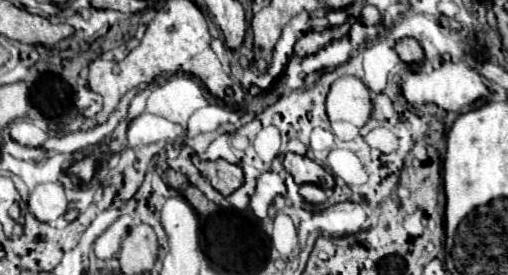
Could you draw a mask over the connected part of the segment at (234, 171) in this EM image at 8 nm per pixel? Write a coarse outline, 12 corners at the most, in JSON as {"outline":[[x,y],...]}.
{"outline":[[226,160],[206,162],[204,176],[222,196],[244,184]]}

